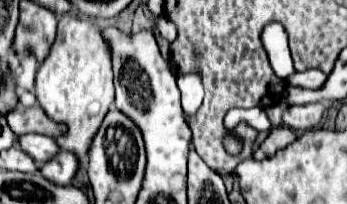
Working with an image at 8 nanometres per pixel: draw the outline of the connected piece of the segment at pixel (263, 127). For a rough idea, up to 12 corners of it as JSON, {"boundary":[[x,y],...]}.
{"boundary":[[259,107],[233,109],[225,121],[245,121],[257,131],[267,131],[271,123]]}

